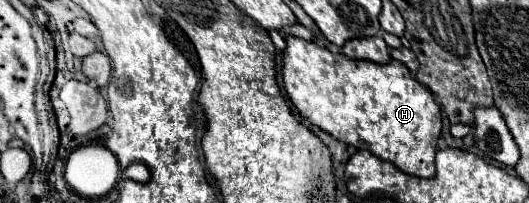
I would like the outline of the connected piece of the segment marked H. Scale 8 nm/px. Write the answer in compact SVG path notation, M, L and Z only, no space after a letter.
M285 37L287 49L283 51L283 85L287 97L295 109L307 117L313 125L331 133L335 139L353 145L357 149L369 149L383 161L391 161L397 169L415 177L435 175L435 151L437 139L441 135L441 111L435 103L431 91L415 81L403 63L389 61L385 65L349 59L341 53L331 53L319 47L315 41L305 41L299 37Z

